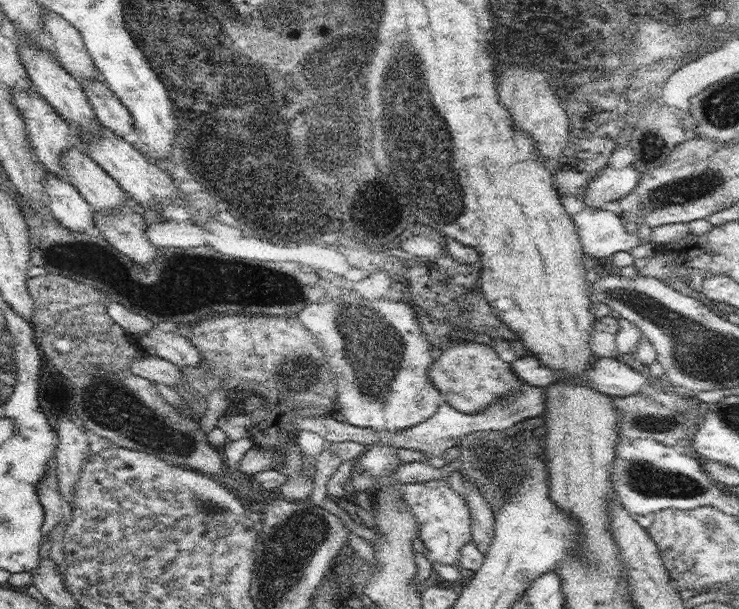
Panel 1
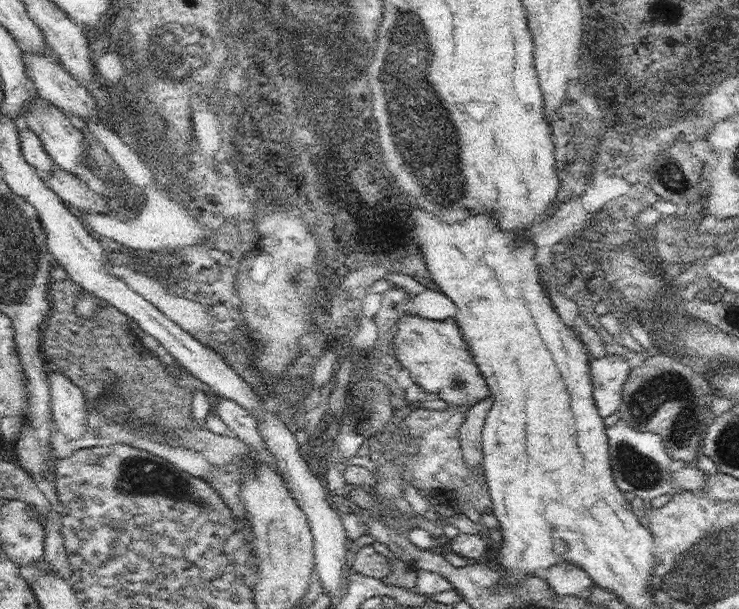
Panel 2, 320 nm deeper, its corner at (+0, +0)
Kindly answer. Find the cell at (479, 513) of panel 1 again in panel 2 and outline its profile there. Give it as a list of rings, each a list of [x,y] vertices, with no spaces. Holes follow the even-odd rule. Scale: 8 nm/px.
[[[488,396],[472,405],[467,410],[465,421],[459,430],[459,441],[464,460],[475,471],[482,467],[483,446],[481,443],[481,432],[485,425],[485,418],[492,405],[492,396]]]

